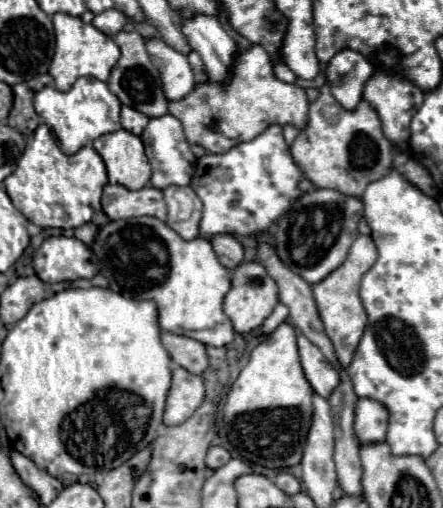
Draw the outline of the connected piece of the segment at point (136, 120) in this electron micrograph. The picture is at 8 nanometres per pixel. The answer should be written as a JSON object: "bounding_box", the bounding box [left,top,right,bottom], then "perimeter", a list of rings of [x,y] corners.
{"bounding_box":[121,107,149,135],"perimeter":[[[123,107],[121,109],[121,127],[133,135],[141,135],[143,129],[147,127],[149,119],[139,113],[137,109],[131,109],[131,107]]]}

